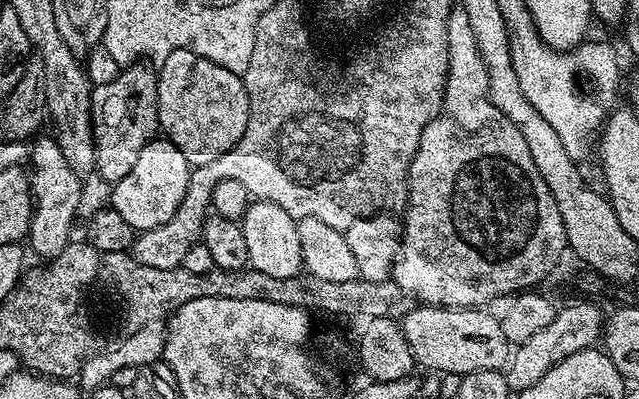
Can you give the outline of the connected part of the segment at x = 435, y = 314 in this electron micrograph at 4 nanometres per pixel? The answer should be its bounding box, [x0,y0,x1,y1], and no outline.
[400,305,512,375]

